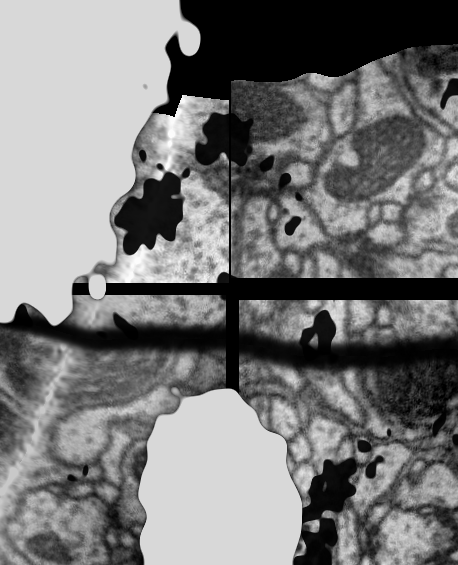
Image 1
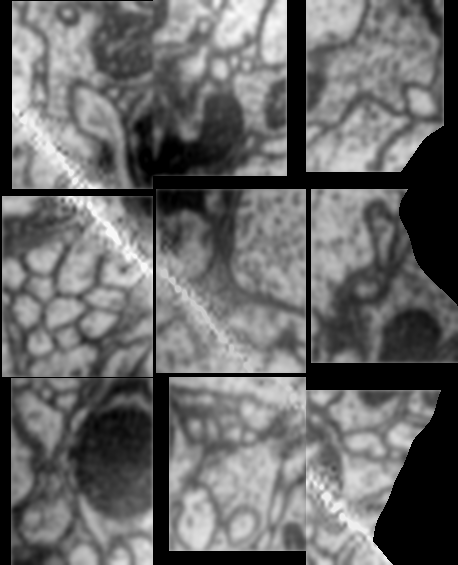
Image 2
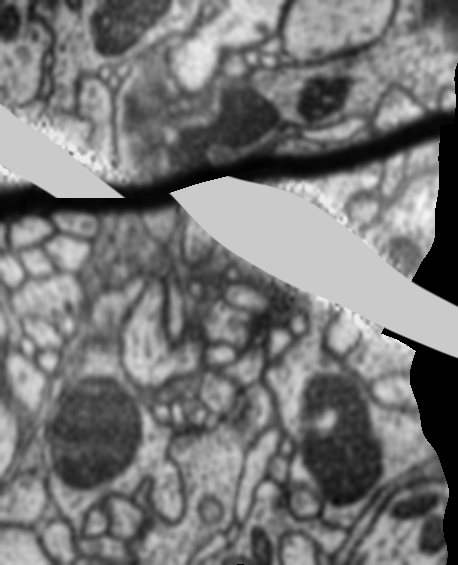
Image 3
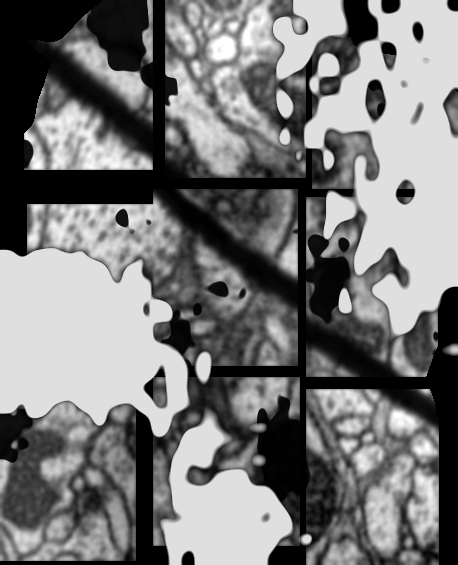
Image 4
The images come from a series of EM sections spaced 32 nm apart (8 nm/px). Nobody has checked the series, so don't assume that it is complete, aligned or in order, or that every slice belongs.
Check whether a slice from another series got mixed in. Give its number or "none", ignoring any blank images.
none

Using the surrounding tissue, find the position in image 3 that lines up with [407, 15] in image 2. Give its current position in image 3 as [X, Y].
[438, 9]

